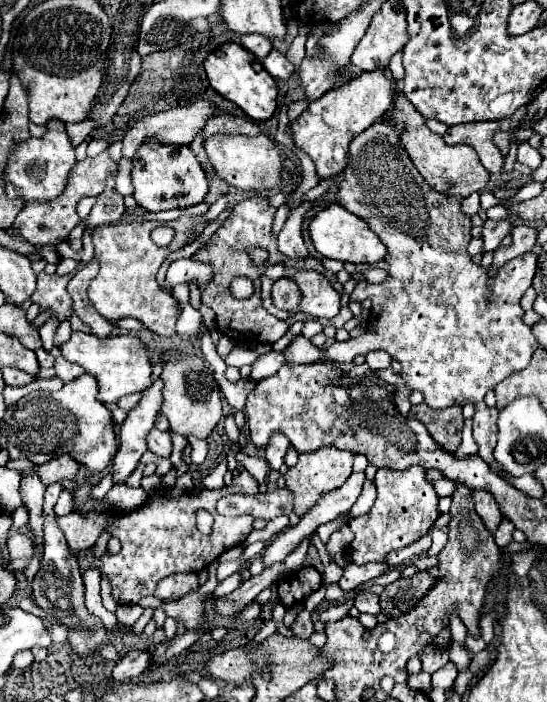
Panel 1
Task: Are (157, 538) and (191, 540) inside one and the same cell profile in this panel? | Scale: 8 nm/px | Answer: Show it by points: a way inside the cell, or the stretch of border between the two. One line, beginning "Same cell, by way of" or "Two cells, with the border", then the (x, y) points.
Same cell, by way of (187, 550)

